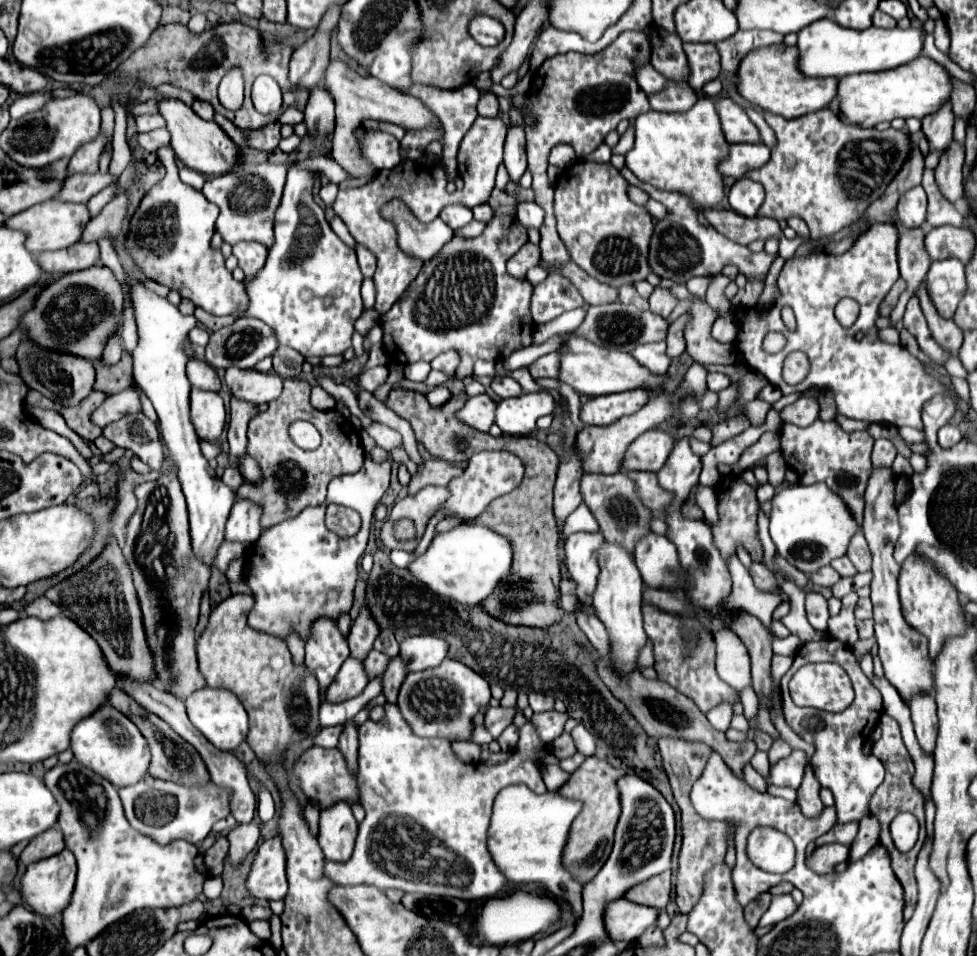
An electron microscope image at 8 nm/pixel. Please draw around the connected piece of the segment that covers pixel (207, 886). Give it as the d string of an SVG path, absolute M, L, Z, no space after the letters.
M211 875L210 878L204 883L203 893L209 900L213 900L220 896L222 889L223 880L221 876Z

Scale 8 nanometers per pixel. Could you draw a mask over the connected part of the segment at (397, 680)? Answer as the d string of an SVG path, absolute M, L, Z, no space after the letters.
M396 656L390 660L384 676L382 676L382 694L386 696L386 702L388 704L394 704L396 702L396 696L398 696L398 690L406 678L406 668L402 664L402 658Z

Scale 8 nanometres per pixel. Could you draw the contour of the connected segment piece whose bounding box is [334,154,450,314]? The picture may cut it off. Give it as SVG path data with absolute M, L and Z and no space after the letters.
M426 156L420 160L402 160L396 168L392 170L380 170L374 180L360 188L346 188L338 192L338 198L334 202L336 216L344 220L348 226L350 234L358 244L364 244L368 250L378 260L378 268L374 274L374 284L376 284L376 304L374 310L378 314L384 314L392 308L392 304L402 296L402 292L410 286L410 282L418 276L422 268L422 260L414 260L406 256L396 242L396 228L390 226L380 216L380 206L386 204L392 198L402 198L410 210L416 214L420 222L432 222L444 206L448 206L448 192L446 192L446 176L444 176L444 166L442 160Z

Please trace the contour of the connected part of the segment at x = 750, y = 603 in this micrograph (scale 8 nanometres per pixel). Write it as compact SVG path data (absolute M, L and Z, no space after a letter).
M734 558L730 562L730 574L732 574L732 593L725 598L722 607L725 611L733 608L742 608L752 612L754 616L760 616L760 620L770 626L772 622L772 612L776 610L776 606L780 604L780 596L778 594L770 594L770 592L762 592L754 586L748 570L740 564L738 558Z

